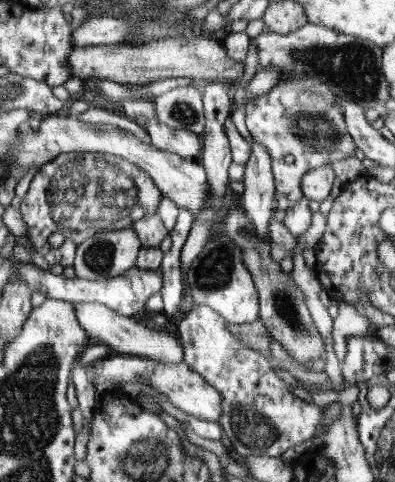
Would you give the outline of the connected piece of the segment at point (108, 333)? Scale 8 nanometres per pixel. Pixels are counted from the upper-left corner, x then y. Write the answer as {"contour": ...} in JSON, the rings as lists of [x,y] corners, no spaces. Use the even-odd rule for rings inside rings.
{"contour":[[[101,301],[77,303],[75,307],[79,323],[88,332],[88,336],[92,336],[96,342],[109,346],[112,353],[144,356],[152,361],[164,363],[184,362],[182,341],[180,337],[176,337],[176,331],[172,329],[164,331],[141,325],[130,317],[116,313],[107,303]]]}

